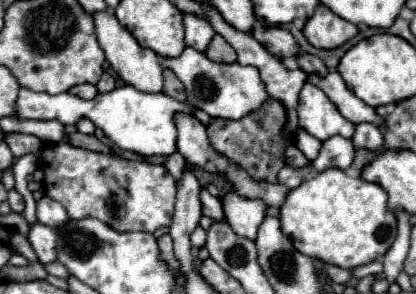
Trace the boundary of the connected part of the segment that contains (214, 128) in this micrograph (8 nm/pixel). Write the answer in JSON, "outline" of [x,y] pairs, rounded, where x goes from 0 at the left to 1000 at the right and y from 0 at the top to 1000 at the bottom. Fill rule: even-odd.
{"outline":[[[644,333],[620,374],[591,388],[577,408],[534,408],[510,401],[500,422],[500,476],[514,517],[534,524],[548,551],[596,585],[596,599],[615,619],[668,619],[668,585],[688,565],[683,517],[702,490],[702,463],[688,456],[692,374],[668,333]]]}

